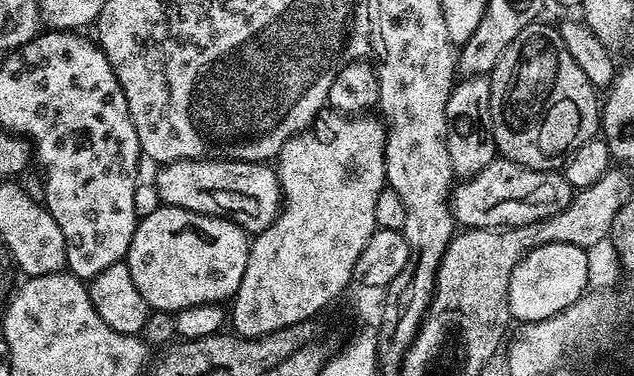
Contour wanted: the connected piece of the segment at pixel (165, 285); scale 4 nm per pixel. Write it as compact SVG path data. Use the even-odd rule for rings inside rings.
M160 206L152 214L139 217L134 230L134 238L130 242L126 263L130 270L130 278L134 278L134 286L138 286L138 294L142 294L142 298L147 302L149 309L175 314L184 308L193 308L199 304L220 304L221 302L231 301L242 282L242 274L246 274L246 258L248 257L249 243L249 233L242 231L233 220L223 220L221 216L207 216L201 212L186 210L185 208Z

